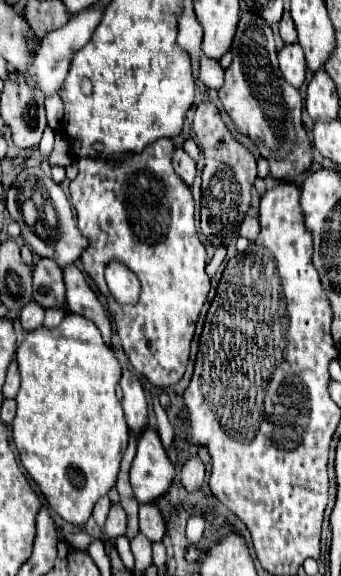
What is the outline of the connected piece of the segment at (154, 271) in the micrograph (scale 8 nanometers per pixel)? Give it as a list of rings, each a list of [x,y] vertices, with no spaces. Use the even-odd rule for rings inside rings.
[[[161,138],[157,142],[153,142],[151,146],[147,146],[141,154],[131,154],[127,156],[123,162],[105,162],[105,160],[89,160],[89,158],[81,158],[77,160],[77,166],[79,166],[79,174],[77,178],[69,184],[69,194],[71,194],[71,204],[75,206],[77,210],[77,226],[79,230],[89,238],[89,248],[83,252],[83,266],[85,266],[85,272],[95,280],[95,284],[99,286],[101,294],[111,300],[109,302],[109,312],[111,312],[111,318],[117,326],[117,334],[121,338],[121,344],[123,344],[123,350],[127,354],[127,358],[131,360],[133,368],[145,376],[153,386],[159,386],[159,388],[165,388],[165,386],[173,386],[177,384],[183,374],[185,374],[185,366],[187,366],[187,360],[189,360],[189,346],[191,346],[191,340],[193,340],[193,334],[195,334],[195,324],[199,320],[199,314],[201,314],[201,308],[203,308],[203,302],[209,294],[209,276],[205,272],[205,266],[207,266],[207,250],[197,234],[197,228],[195,228],[195,220],[193,220],[193,196],[191,196],[191,190],[185,186],[185,182],[175,174],[173,170],[173,164],[171,164],[171,156],[173,156],[173,150],[175,150],[175,144],[173,140],[167,140],[167,138]],[[109,262],[123,262],[131,272],[135,272],[135,276],[139,278],[141,282],[141,294],[139,294],[139,300],[137,304],[129,306],[129,304],[119,304],[119,302],[113,302],[113,298],[109,296],[109,290],[107,290],[107,284],[103,280],[103,268],[109,264]]]

